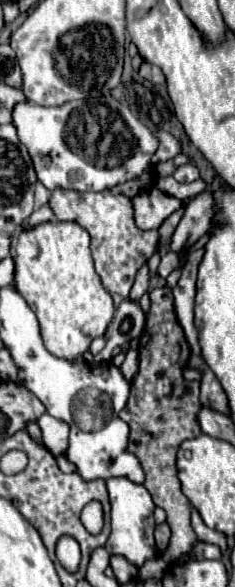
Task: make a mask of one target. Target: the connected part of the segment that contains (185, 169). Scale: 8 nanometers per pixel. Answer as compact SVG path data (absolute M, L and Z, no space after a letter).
M181 165L181 167L175 169L173 177L175 177L175 181L179 181L179 183L191 183L191 181L199 179L199 169L193 167L193 165Z

